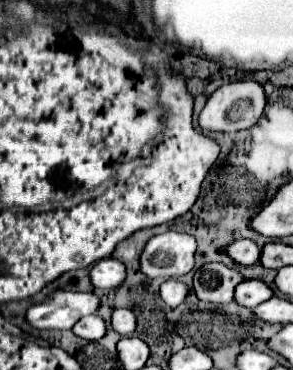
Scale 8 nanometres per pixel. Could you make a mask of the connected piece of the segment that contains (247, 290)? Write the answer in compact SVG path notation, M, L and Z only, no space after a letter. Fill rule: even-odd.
M245 280L235 290L235 302L247 308L255 308L273 298L273 290L263 280Z

